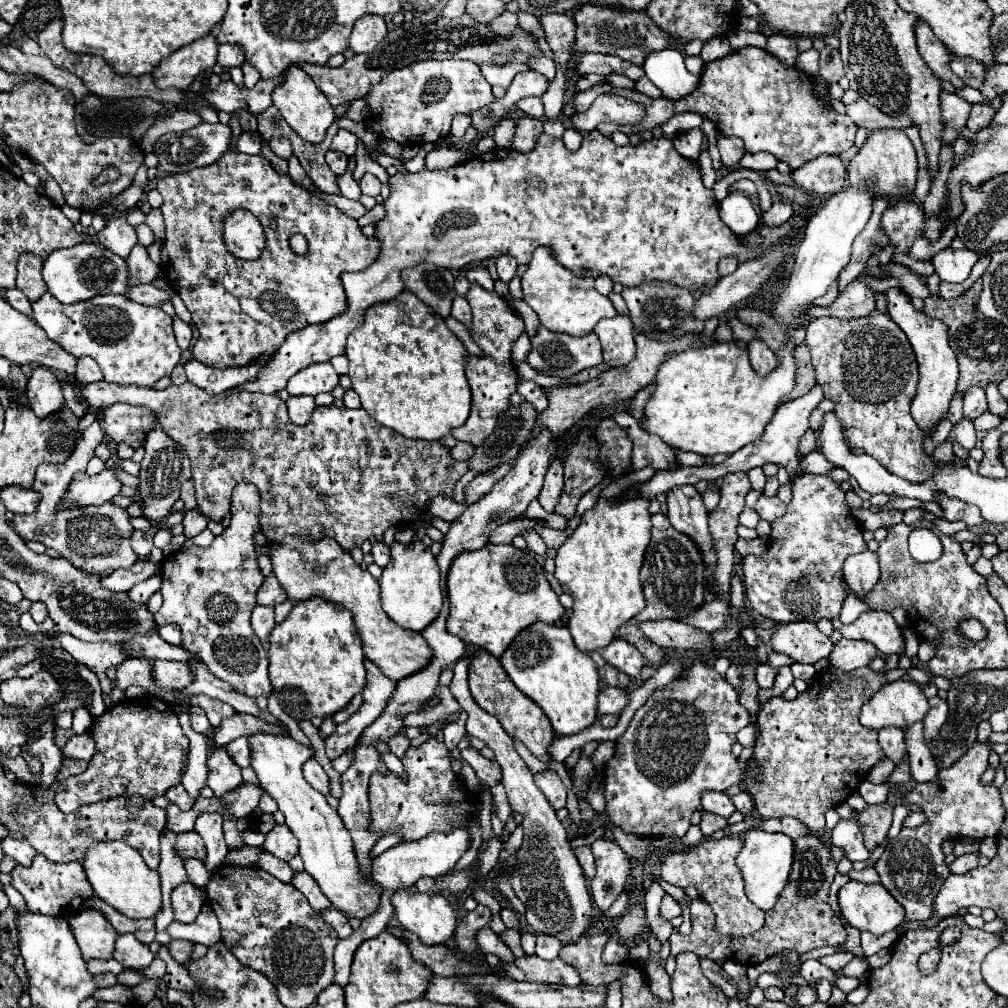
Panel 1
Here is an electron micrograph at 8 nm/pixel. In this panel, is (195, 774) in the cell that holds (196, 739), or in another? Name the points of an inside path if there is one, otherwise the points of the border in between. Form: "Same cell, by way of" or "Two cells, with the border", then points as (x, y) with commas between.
Same cell, by way of (194, 757)

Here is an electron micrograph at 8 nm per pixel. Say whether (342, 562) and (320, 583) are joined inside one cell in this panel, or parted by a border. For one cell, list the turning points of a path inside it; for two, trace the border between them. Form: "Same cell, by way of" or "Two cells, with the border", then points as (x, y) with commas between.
Same cell, by way of (332, 573)

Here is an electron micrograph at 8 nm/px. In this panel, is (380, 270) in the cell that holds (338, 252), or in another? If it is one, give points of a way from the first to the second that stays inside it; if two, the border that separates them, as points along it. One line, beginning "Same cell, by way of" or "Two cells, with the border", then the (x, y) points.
Two cells, with the border (344, 314), (347, 312), (348, 305), (344, 285), (341, 283), (342, 274), (366, 270), (370, 264), (376, 261), (381, 252), (381, 244), (375, 235)

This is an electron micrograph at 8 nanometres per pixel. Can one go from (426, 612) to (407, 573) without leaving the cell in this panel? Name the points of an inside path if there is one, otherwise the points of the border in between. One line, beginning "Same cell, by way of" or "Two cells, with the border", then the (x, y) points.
Same cell, by way of (417, 593)

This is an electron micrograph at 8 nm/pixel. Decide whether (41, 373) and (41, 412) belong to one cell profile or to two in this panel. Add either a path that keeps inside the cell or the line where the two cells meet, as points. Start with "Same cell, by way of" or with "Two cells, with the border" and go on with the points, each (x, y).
Same cell, by way of (43, 410)

